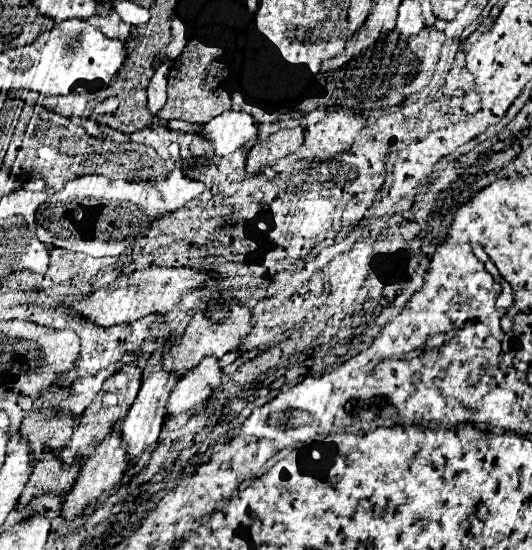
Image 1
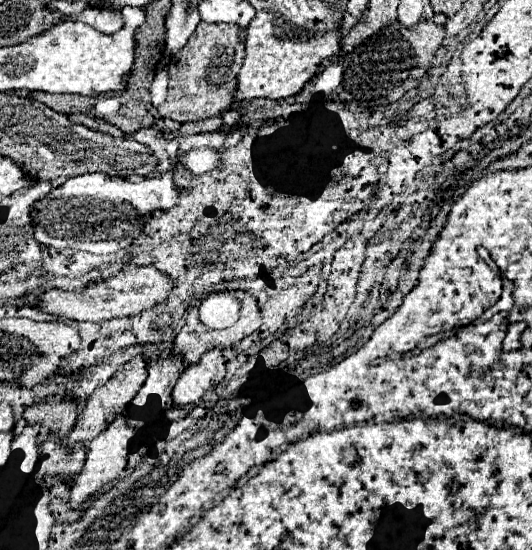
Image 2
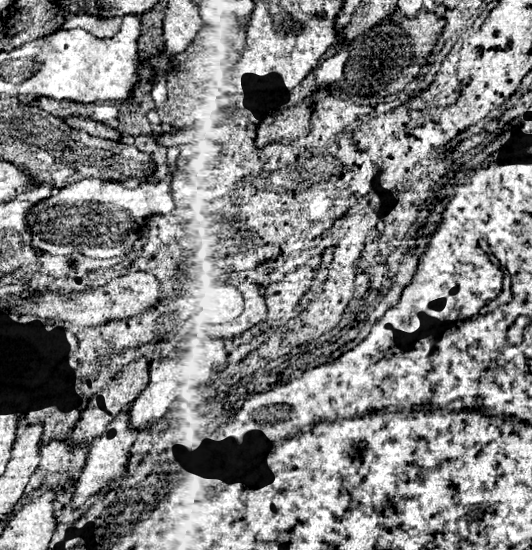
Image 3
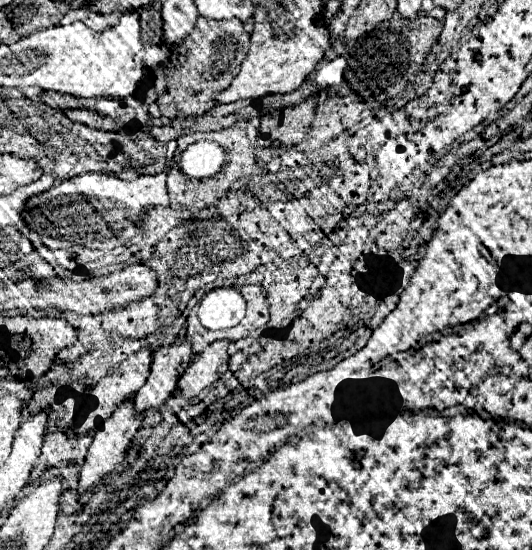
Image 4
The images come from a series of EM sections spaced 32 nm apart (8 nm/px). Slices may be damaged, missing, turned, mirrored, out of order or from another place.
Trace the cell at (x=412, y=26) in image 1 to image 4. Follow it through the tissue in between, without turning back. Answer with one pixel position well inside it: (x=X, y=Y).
(x=410, y=0)

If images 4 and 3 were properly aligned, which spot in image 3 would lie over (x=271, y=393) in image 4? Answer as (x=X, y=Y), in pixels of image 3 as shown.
(x=272, y=387)

